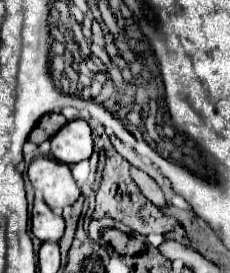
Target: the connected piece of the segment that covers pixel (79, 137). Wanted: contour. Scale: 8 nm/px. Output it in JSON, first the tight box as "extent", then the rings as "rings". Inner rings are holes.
{"extent":[51,120,93,166],"rings":[[[85,120],[67,122],[65,128],[61,128],[51,138],[51,154],[55,160],[69,166],[81,160],[87,160],[93,154],[93,140],[91,140],[89,124]]]}

